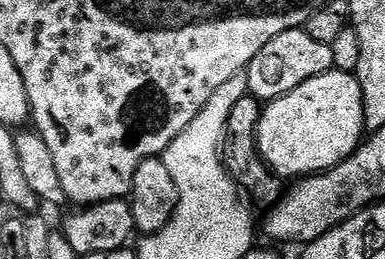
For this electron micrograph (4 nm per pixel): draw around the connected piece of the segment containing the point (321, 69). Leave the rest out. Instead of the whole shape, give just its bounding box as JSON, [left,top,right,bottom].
[246,27,333,102]

